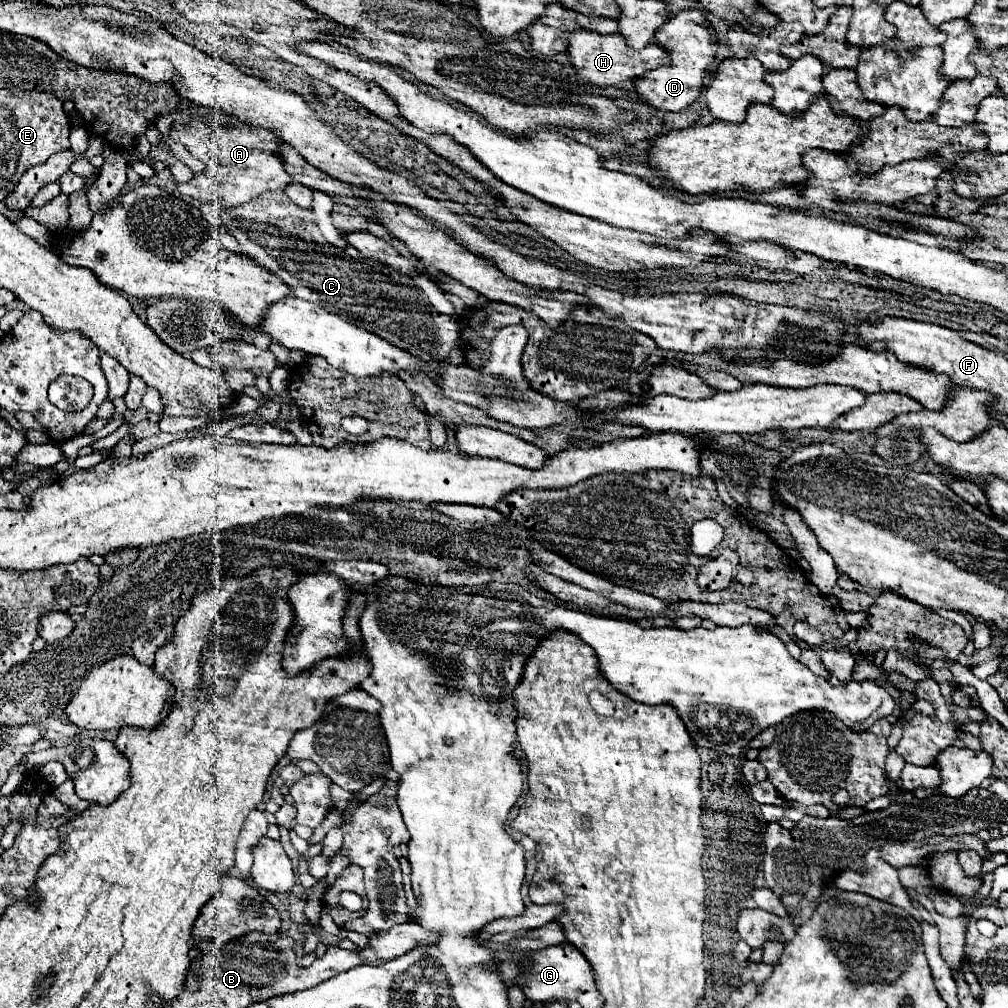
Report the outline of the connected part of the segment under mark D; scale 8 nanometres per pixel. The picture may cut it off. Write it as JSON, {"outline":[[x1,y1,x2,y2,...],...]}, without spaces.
{"outline":[[698,9,682,11,660,25,660,29,654,33,654,43,670,53,670,65,648,71,640,81,636,81,636,93,642,103,660,111,676,113,686,109,702,93,704,79,708,77,708,71,714,63,714,53,718,49,718,45,710,41,710,31,710,25]]}

